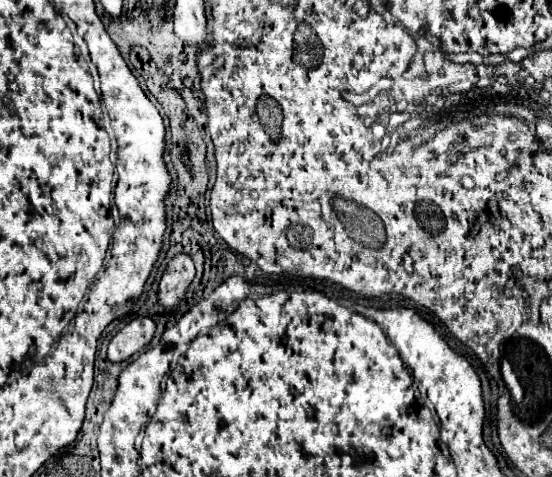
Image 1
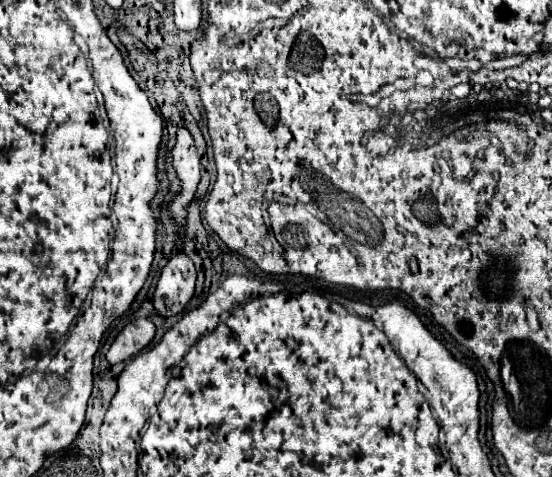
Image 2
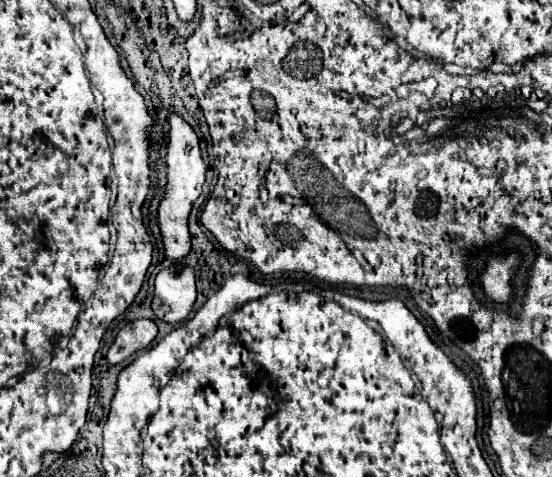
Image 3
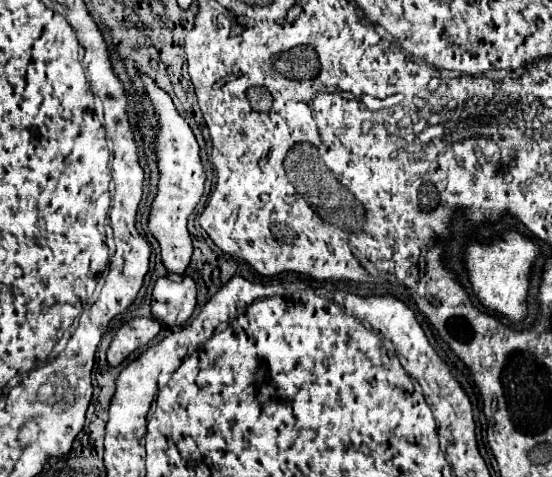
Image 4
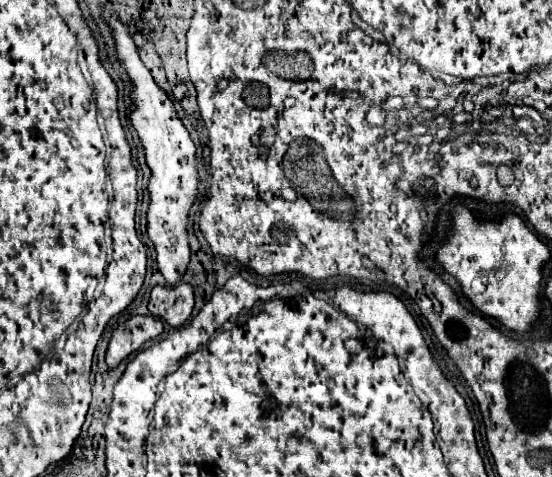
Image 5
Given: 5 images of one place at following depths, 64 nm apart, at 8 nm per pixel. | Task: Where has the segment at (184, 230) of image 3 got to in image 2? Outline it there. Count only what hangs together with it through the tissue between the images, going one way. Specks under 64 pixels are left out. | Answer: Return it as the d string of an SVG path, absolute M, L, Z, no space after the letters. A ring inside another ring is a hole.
M184 126L178 128L176 146L172 150L172 162L174 162L174 168L180 176L180 180L182 180L182 192L174 198L170 208L172 208L174 220L176 220L176 228L178 228L178 232L182 232L184 220L186 220L186 208L192 202L192 198L196 194L196 186L198 186L200 176L202 176L194 140Z

